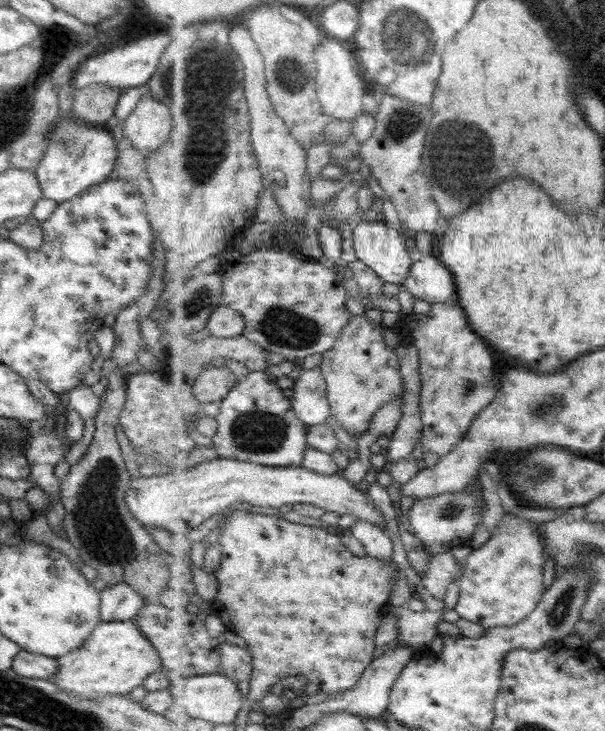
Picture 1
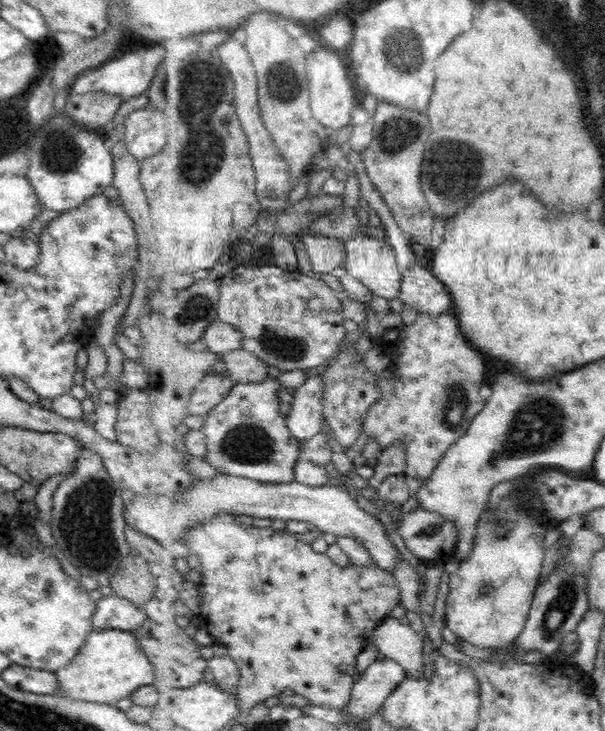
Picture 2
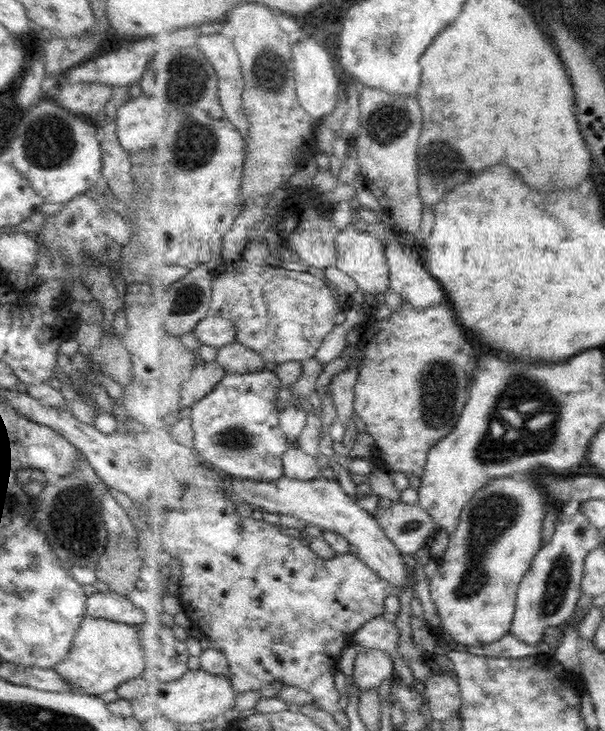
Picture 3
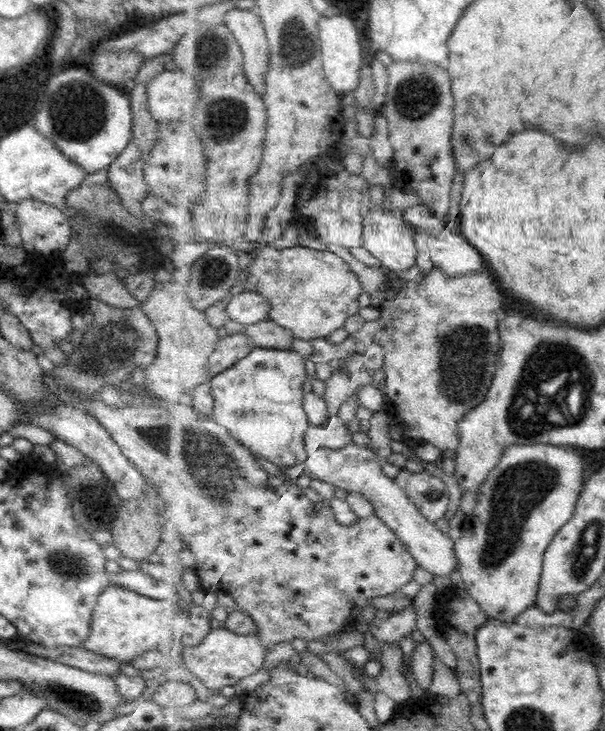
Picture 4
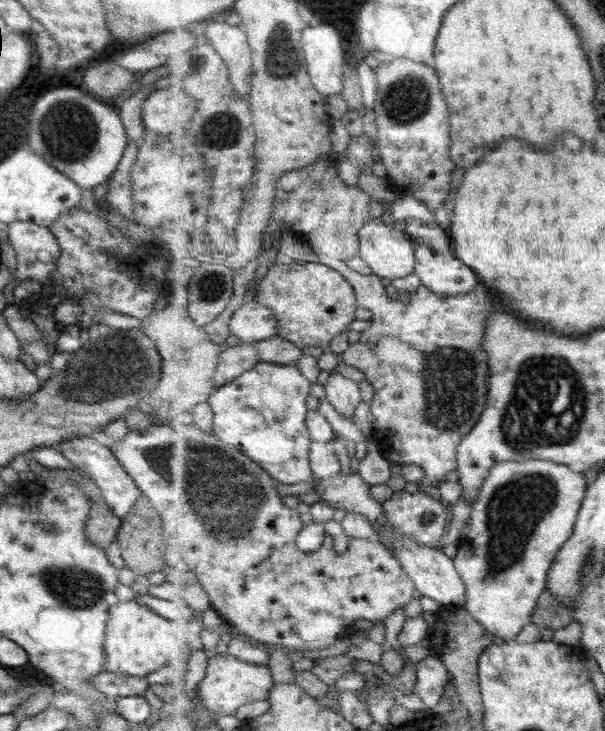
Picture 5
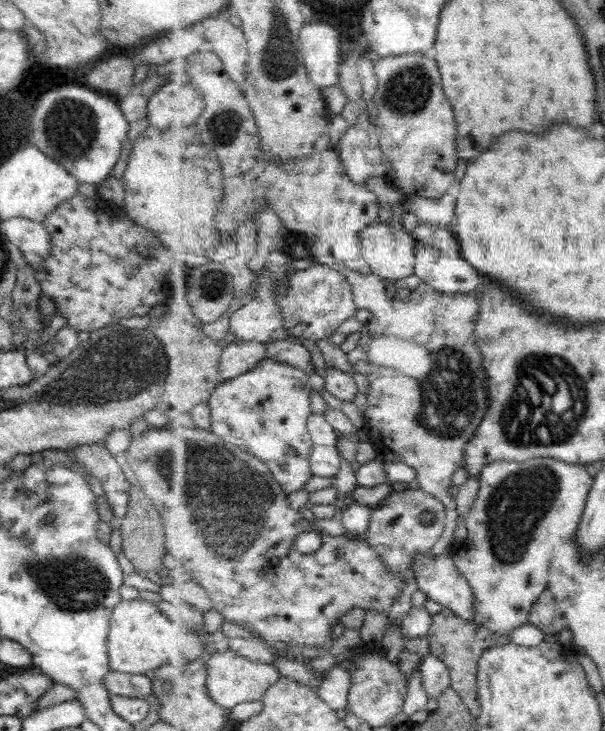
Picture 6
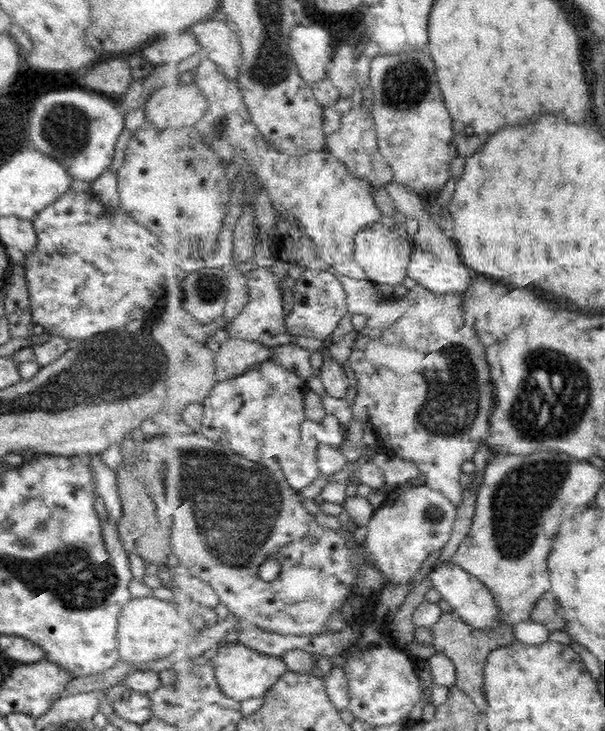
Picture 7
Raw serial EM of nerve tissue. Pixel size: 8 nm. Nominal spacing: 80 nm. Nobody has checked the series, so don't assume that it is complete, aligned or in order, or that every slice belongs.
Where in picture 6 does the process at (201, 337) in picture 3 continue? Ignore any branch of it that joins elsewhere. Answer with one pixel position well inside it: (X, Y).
(261, 320)

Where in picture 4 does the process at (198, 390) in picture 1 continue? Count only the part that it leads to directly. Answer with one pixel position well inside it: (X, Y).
(230, 350)

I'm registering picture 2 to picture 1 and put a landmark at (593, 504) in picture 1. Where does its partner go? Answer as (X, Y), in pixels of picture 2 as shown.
(582, 521)

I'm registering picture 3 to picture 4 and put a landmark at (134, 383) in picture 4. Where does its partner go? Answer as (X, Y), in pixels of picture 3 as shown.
(112, 408)

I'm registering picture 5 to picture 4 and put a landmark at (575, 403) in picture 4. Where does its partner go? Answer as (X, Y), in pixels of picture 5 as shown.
(568, 420)

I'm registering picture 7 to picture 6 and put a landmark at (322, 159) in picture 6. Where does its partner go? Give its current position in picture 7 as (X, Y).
(316, 163)

